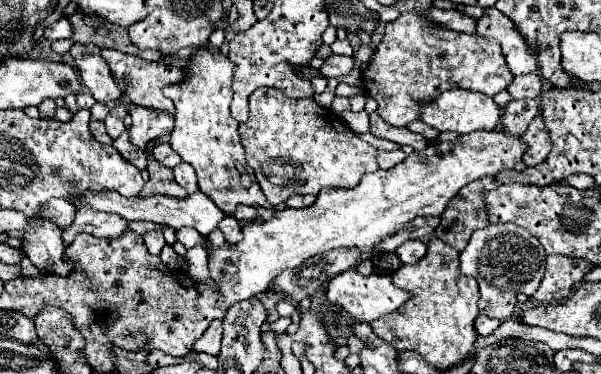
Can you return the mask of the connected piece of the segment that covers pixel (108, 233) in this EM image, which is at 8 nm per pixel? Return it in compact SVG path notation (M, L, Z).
M78 208L76 218L72 226L63 233L63 241L66 246L74 240L74 234L86 232L96 238L114 238L120 236L128 228L128 222L122 216L98 212L94 208Z

